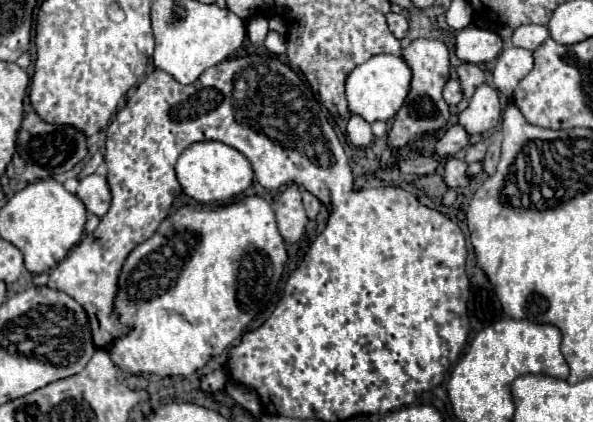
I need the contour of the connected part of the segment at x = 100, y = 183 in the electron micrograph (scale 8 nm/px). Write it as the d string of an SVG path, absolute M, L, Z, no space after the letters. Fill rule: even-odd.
M88 175L80 181L80 187L78 187L78 193L76 193L86 209L98 217L104 217L108 207L110 207L110 201L112 201L112 195L110 195L110 187L106 183L106 177L102 175Z

